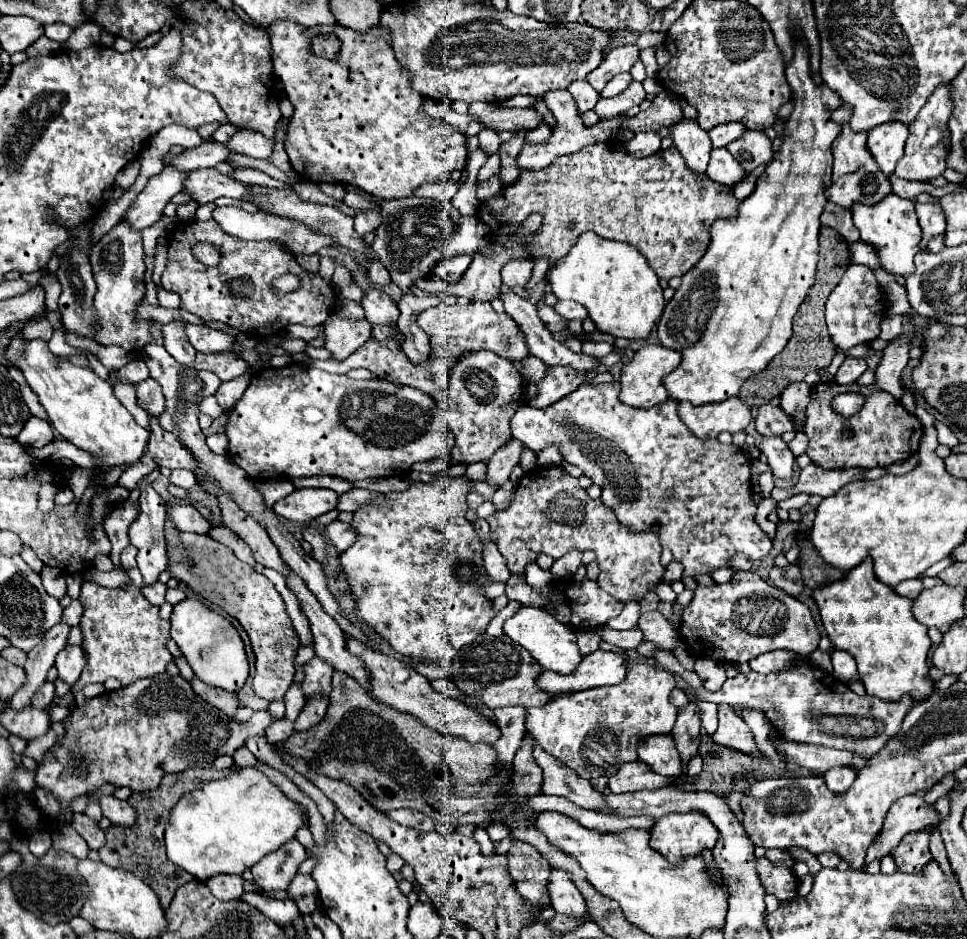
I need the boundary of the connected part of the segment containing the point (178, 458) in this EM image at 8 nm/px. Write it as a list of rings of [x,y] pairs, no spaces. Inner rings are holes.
[[[151,416],[151,428],[153,428],[153,434],[147,450],[157,460],[159,466],[165,466],[169,470],[175,470],[175,468],[193,470],[197,466],[193,454],[183,444],[179,444],[179,440],[171,436],[171,432],[165,432],[163,428],[159,428],[159,422],[155,416]]]

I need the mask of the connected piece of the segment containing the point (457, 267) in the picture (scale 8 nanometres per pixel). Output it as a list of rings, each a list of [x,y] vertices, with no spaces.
[[[445,256],[443,260],[439,260],[439,264],[435,264],[431,272],[449,284],[455,284],[465,274],[471,260],[471,256]]]

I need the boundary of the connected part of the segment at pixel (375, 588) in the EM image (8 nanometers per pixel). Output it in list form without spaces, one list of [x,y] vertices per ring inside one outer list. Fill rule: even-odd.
[[[443,470],[435,474],[433,482],[413,482],[403,492],[383,494],[387,496],[387,504],[367,504],[367,508],[353,512],[351,526],[357,530],[357,540],[339,560],[357,602],[355,614],[403,656],[421,662],[451,662],[461,646],[471,644],[483,634],[497,614],[491,610],[491,600],[477,584],[463,584],[463,580],[455,576],[455,564],[479,564],[479,568],[483,568],[485,542],[465,518],[469,492],[473,492],[473,482],[467,476],[451,476]]]

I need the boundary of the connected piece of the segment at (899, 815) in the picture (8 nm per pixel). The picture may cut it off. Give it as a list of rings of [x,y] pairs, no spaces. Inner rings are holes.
[[[919,794],[903,796],[887,812],[879,840],[875,840],[875,844],[869,846],[865,866],[874,860],[881,860],[883,856],[887,856],[887,852],[891,848],[895,848],[895,844],[899,844],[899,840],[907,832],[923,830],[927,826],[937,826],[939,822],[941,822],[939,812],[935,810],[933,804],[927,804],[923,800],[923,796],[919,796]]]

